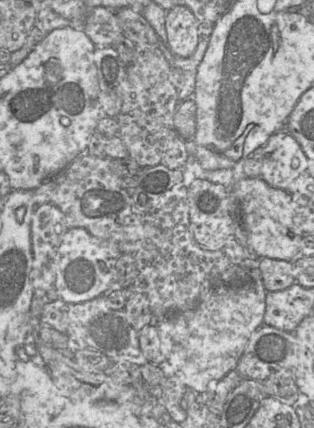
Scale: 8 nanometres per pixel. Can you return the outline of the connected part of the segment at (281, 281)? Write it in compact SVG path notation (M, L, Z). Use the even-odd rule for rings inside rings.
M262 257L257 269L266 291L284 290L296 283L291 261Z

